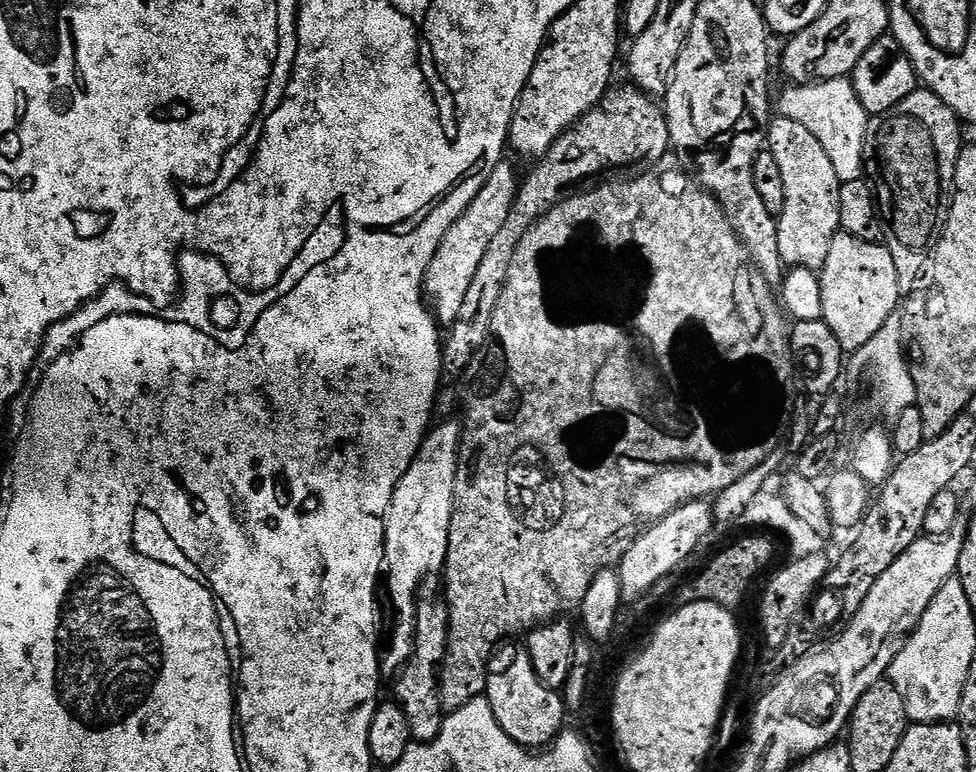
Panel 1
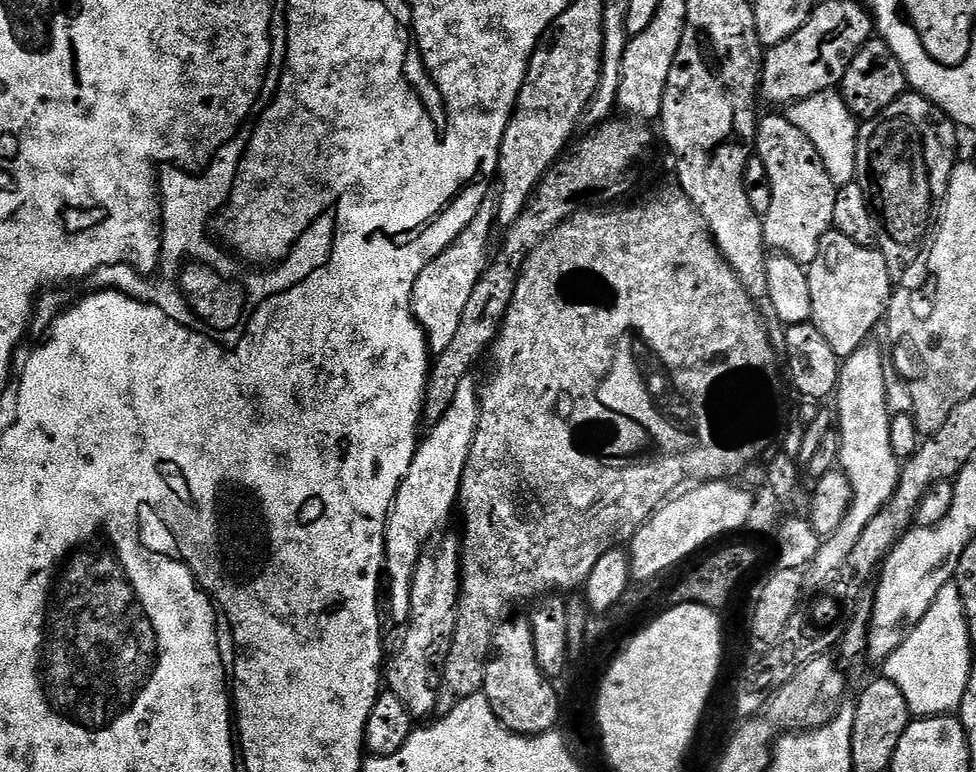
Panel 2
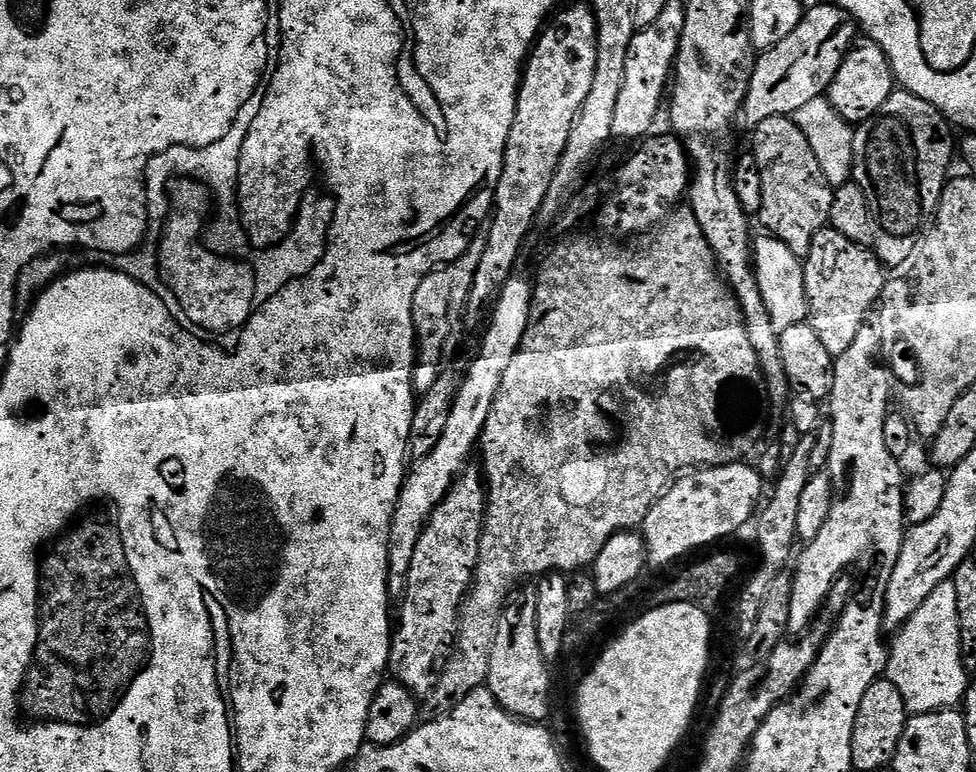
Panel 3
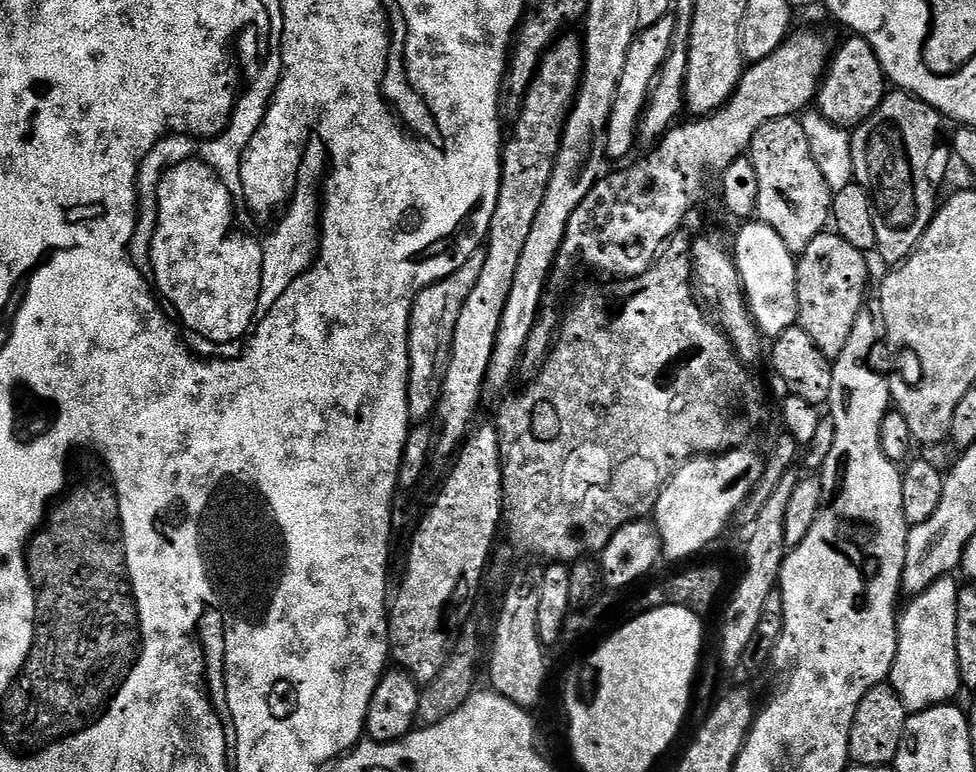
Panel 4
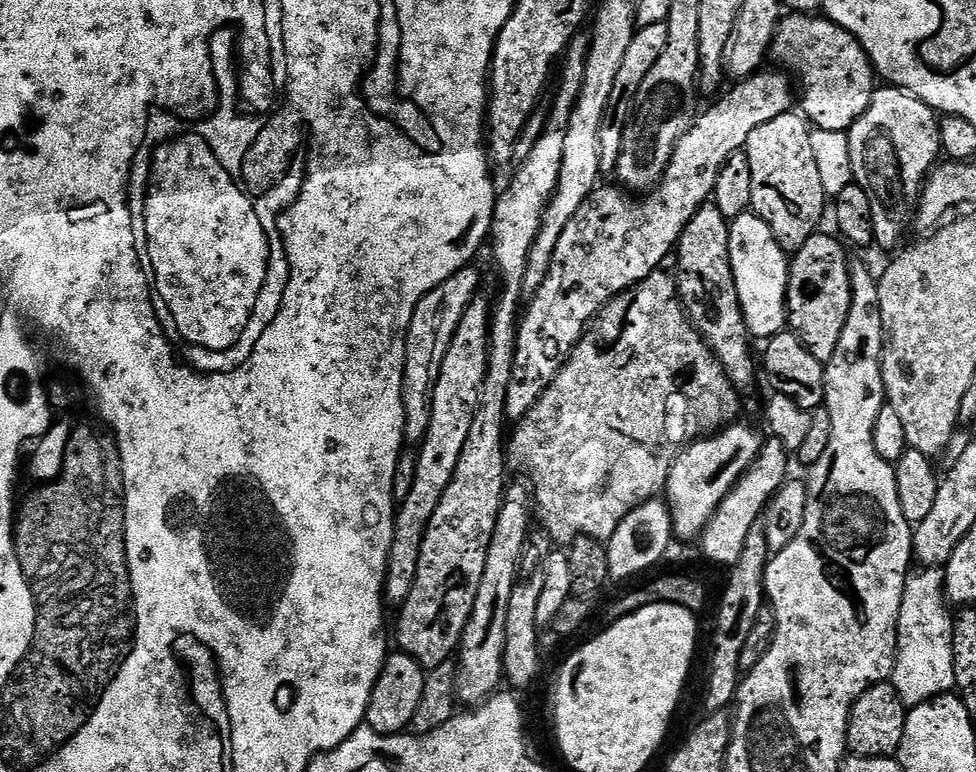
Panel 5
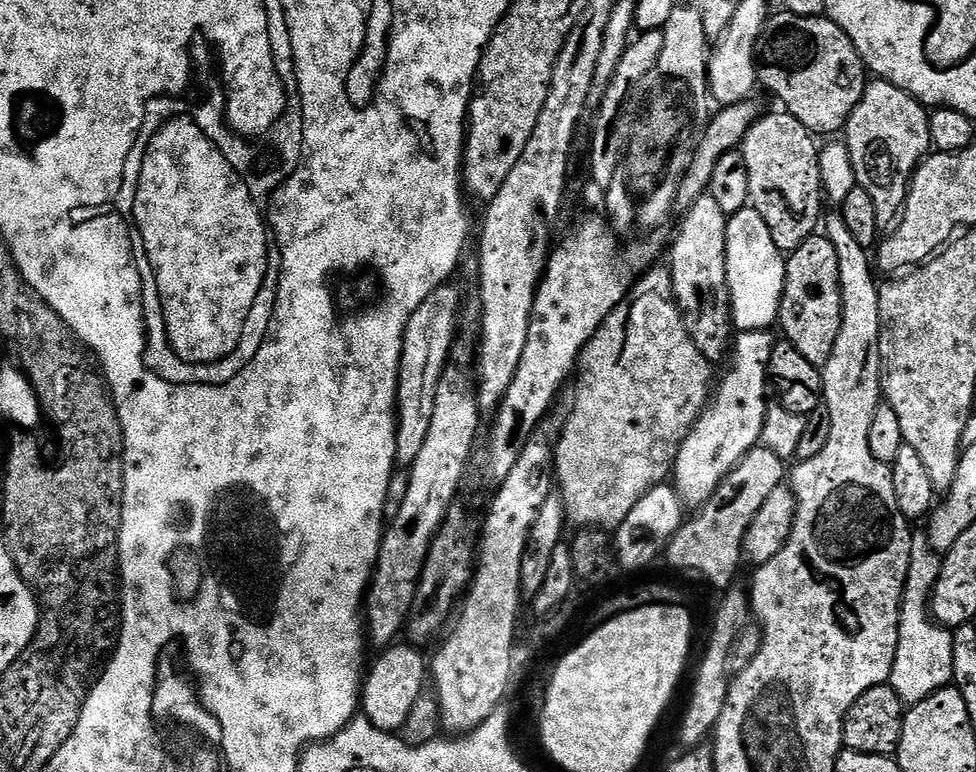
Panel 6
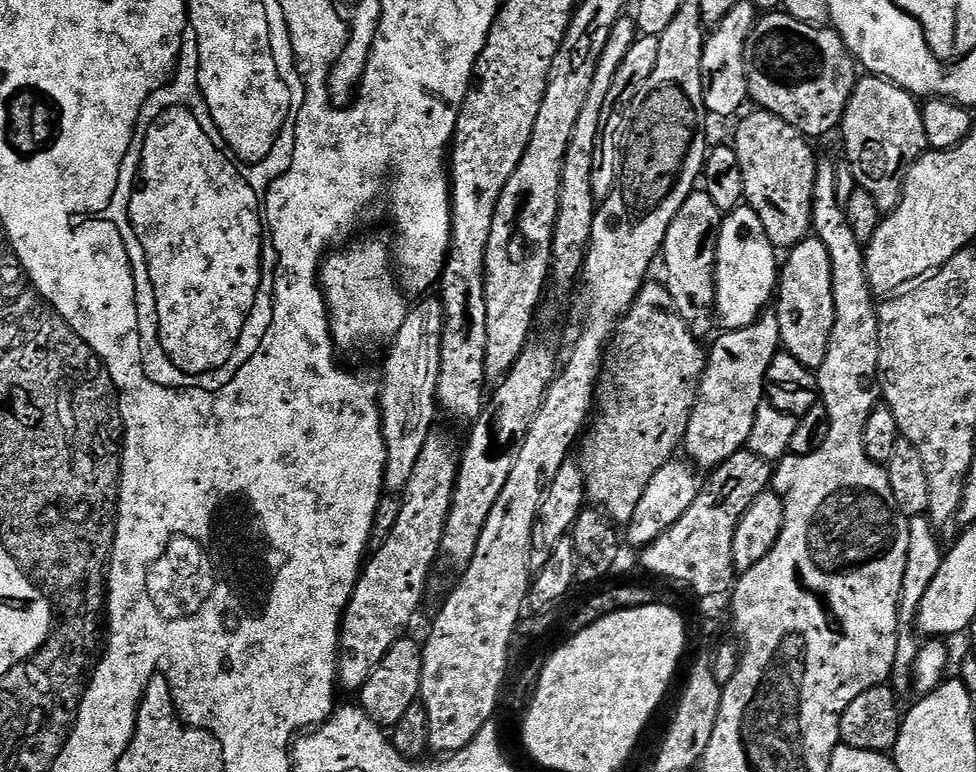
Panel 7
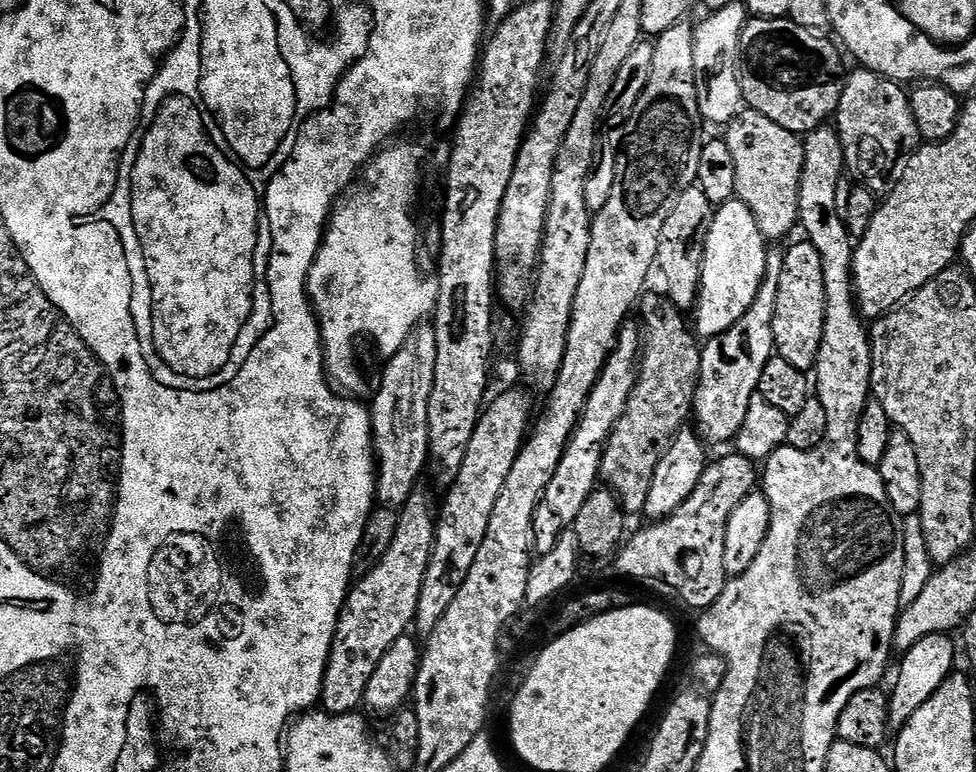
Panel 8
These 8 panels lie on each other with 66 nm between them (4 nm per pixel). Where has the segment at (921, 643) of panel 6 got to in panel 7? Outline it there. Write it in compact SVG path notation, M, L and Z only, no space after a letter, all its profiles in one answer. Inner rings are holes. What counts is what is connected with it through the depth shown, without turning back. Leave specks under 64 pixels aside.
M927 515L911 517L908 529L910 530L910 550L906 554L906 574L902 578L902 590L900 591L900 637L898 638L896 661L890 677L891 687L900 694L910 688L912 667L916 665L916 656L920 653L921 641L916 640L917 633L914 631L916 616L920 613L920 603L926 595L927 588L930 587L930 582L934 582L934 574L938 574L944 561L944 552L942 547L940 548L939 538L936 537L939 536L937 529L932 527L932 522Z

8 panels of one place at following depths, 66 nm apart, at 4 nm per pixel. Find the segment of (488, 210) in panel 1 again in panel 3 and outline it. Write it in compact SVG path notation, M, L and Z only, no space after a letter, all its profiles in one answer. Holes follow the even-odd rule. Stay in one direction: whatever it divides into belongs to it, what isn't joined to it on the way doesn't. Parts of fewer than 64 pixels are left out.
M483 238L473 239L471 246L453 264L437 266L432 273L424 277L418 286L412 303L412 321L416 327L418 344L421 349L436 348L439 344L448 344L456 348L460 344L460 335L464 332L464 316L468 306L468 295L474 286L474 273L478 271L478 262L482 262L482 250L486 250Z

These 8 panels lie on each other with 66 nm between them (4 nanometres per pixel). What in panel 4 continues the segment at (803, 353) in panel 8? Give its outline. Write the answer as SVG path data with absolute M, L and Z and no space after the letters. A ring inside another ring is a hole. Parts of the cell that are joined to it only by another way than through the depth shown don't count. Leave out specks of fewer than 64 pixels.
M832 230L821 232L814 242L810 242L810 246L806 246L804 252L799 253L796 261L796 297L800 311L798 326L806 330L806 334L814 340L814 346L818 346L824 356L835 358L839 354L856 321L856 315L865 307L863 296L868 288L868 259L865 253L850 246L850 242Z

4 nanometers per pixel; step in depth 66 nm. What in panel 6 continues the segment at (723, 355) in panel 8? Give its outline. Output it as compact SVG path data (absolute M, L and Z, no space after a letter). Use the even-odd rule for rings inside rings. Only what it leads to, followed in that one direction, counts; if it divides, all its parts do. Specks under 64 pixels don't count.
M771 331L740 332L735 337L728 373L719 377L708 401L708 407L680 443L674 465L674 487L688 506L699 506L712 497L714 490L742 462L752 448L761 443L764 419L770 396L768 363L774 337ZM732 364L732 365L731 365ZM769 392L769 395L768 395ZM676 476L676 480L675 480Z

